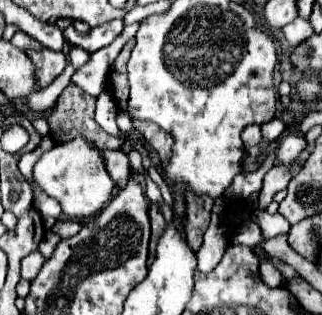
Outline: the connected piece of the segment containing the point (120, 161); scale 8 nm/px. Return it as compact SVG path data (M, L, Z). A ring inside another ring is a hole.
M103 151L103 157L105 157L105 167L109 171L109 175L119 183L127 183L131 179L131 163L129 163L129 157L123 153L123 151Z

